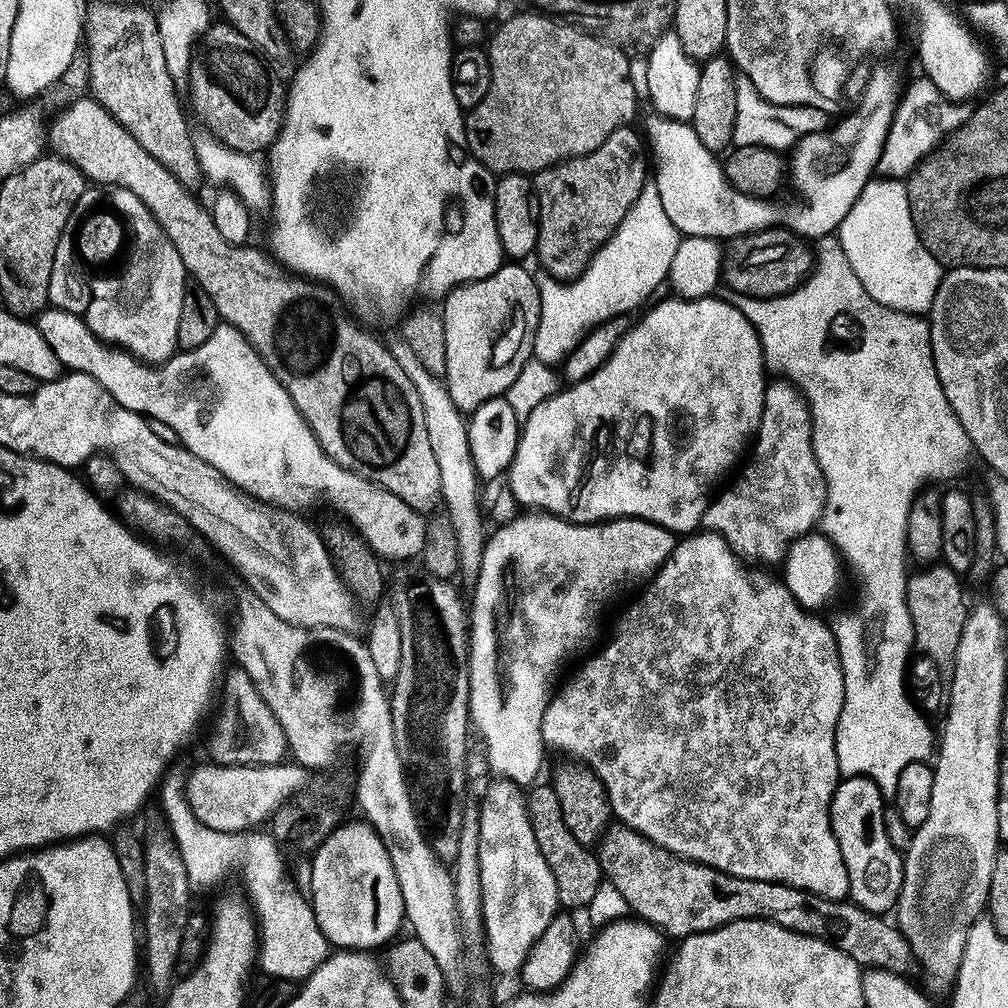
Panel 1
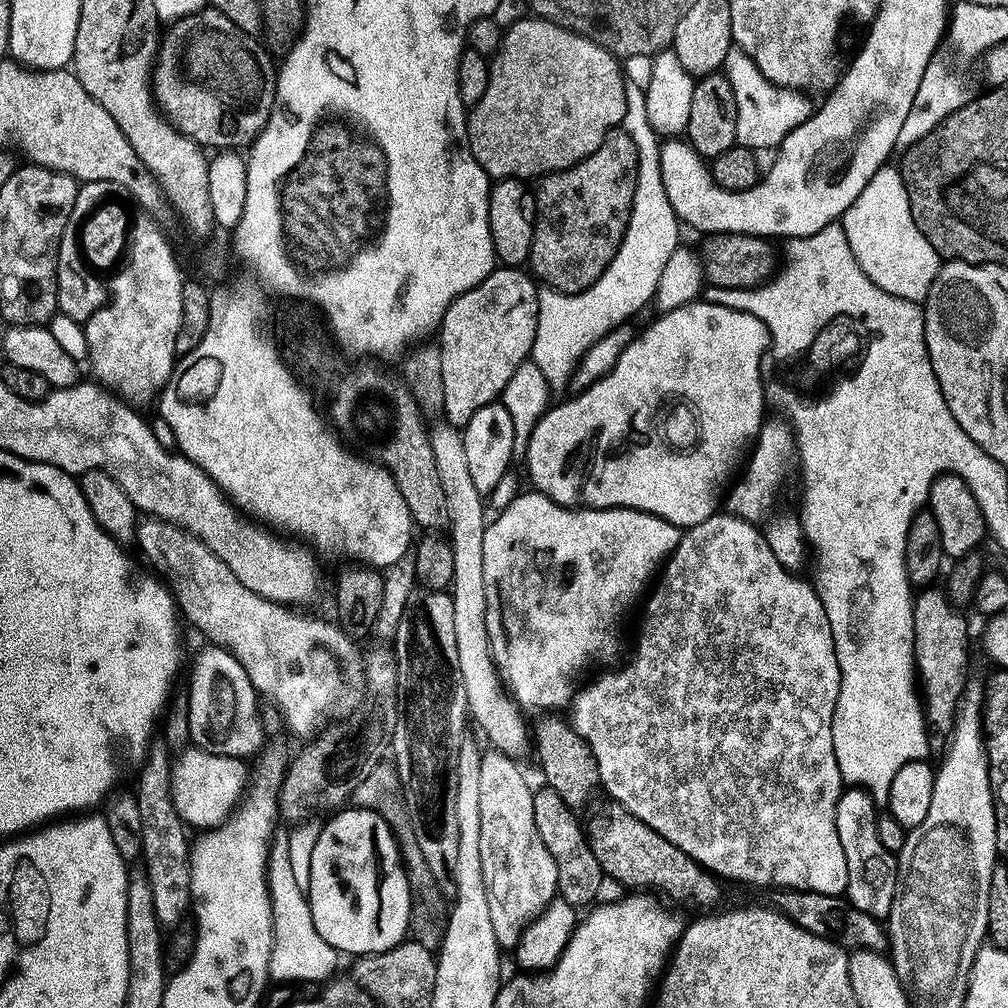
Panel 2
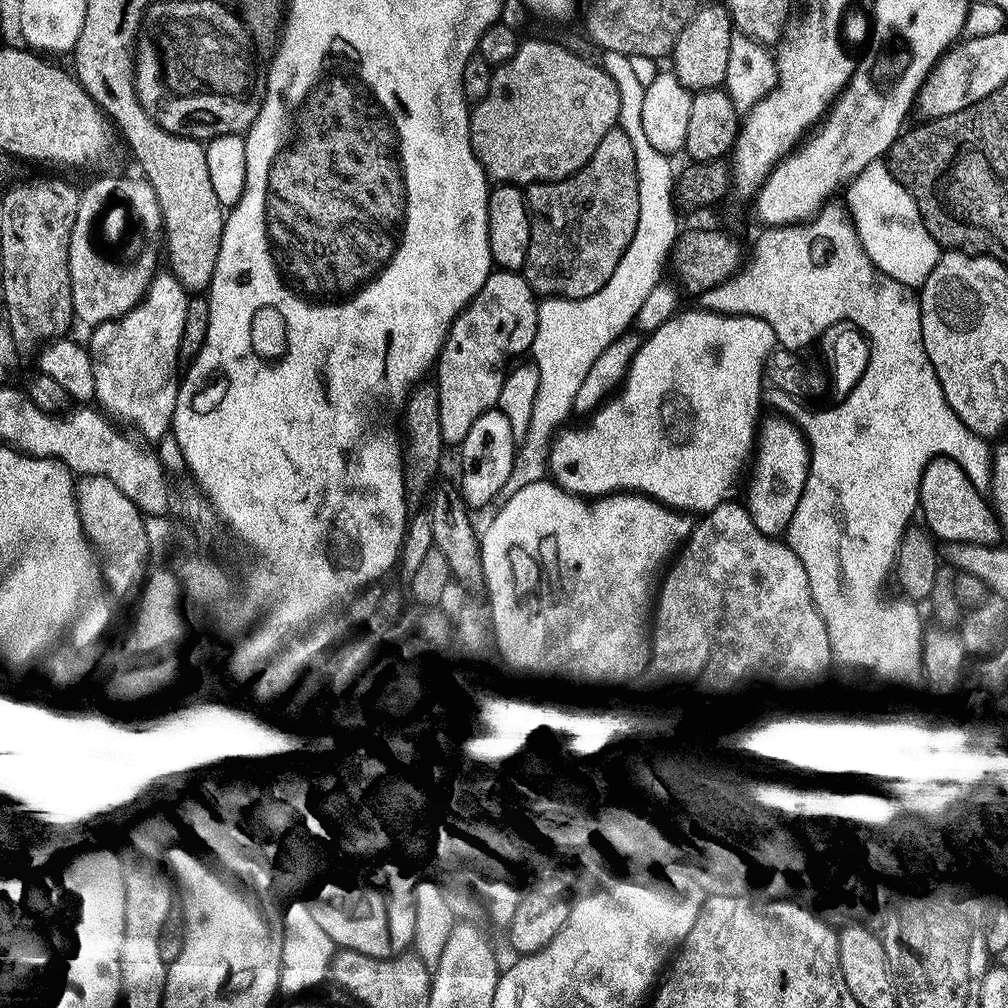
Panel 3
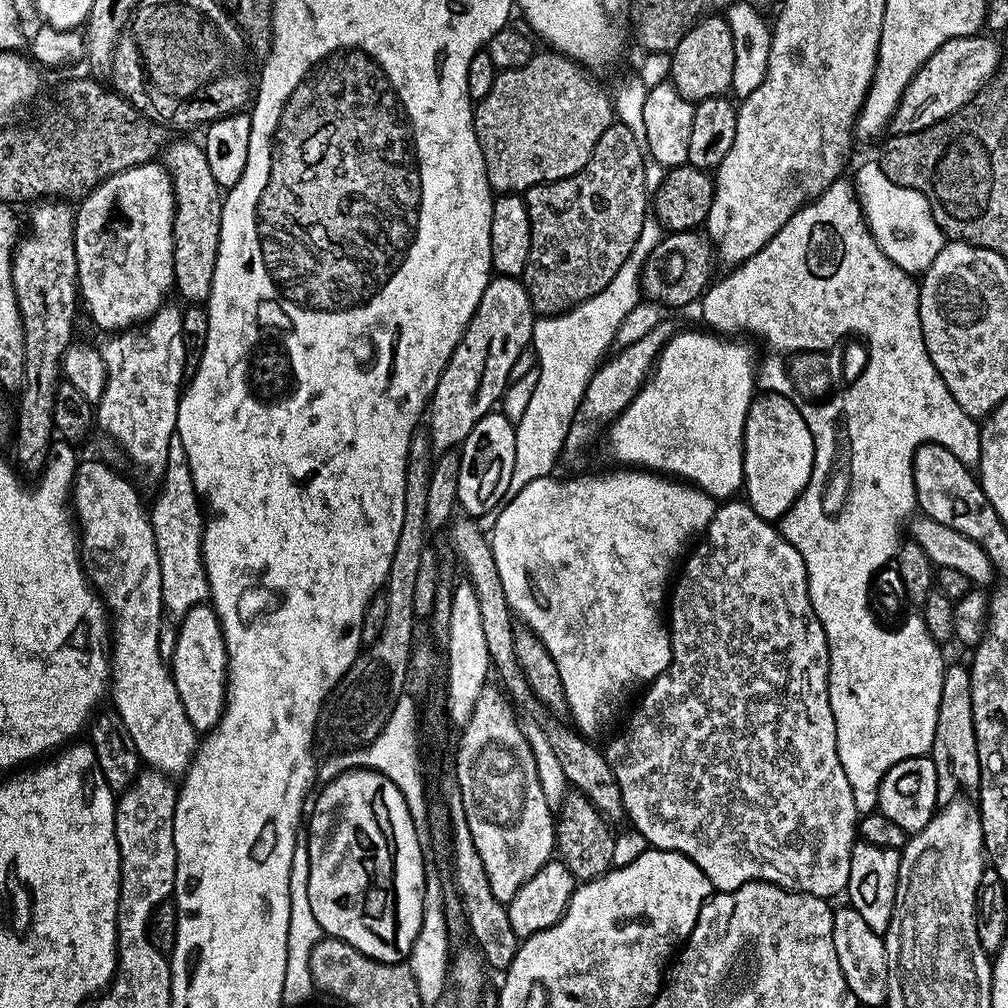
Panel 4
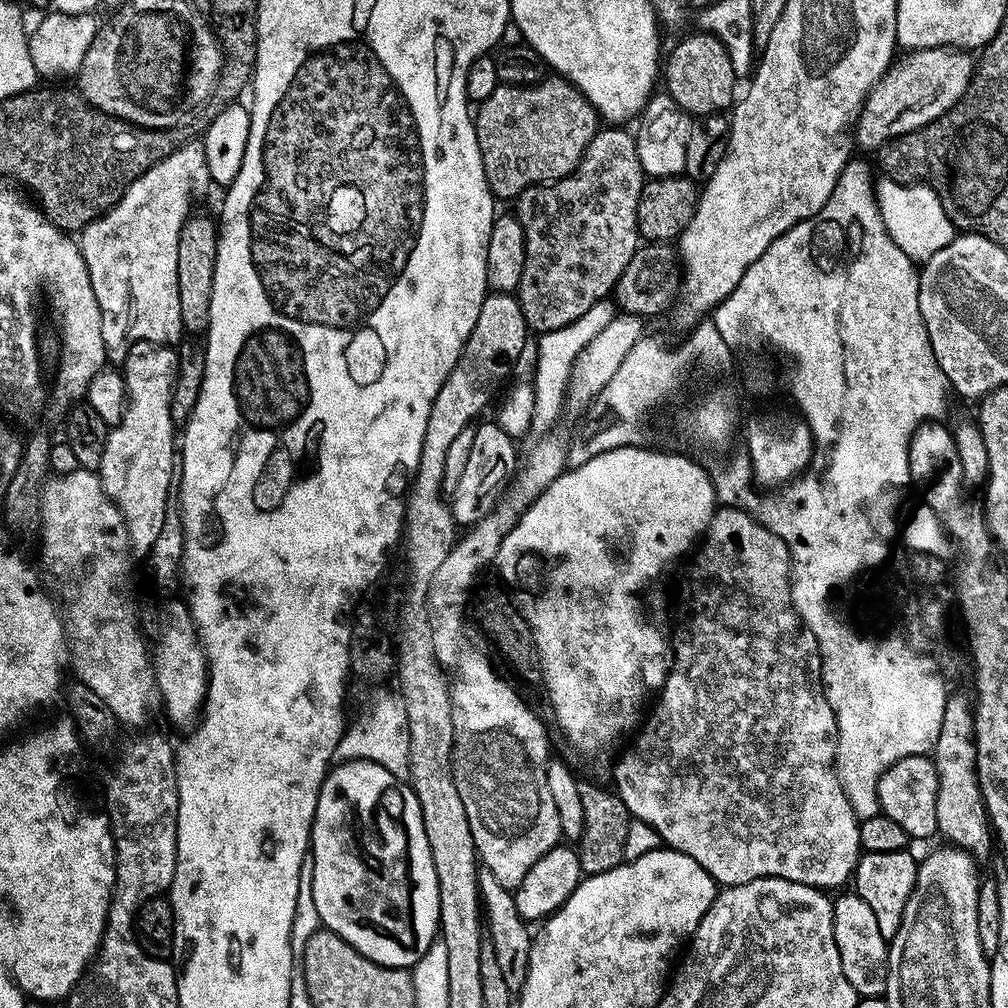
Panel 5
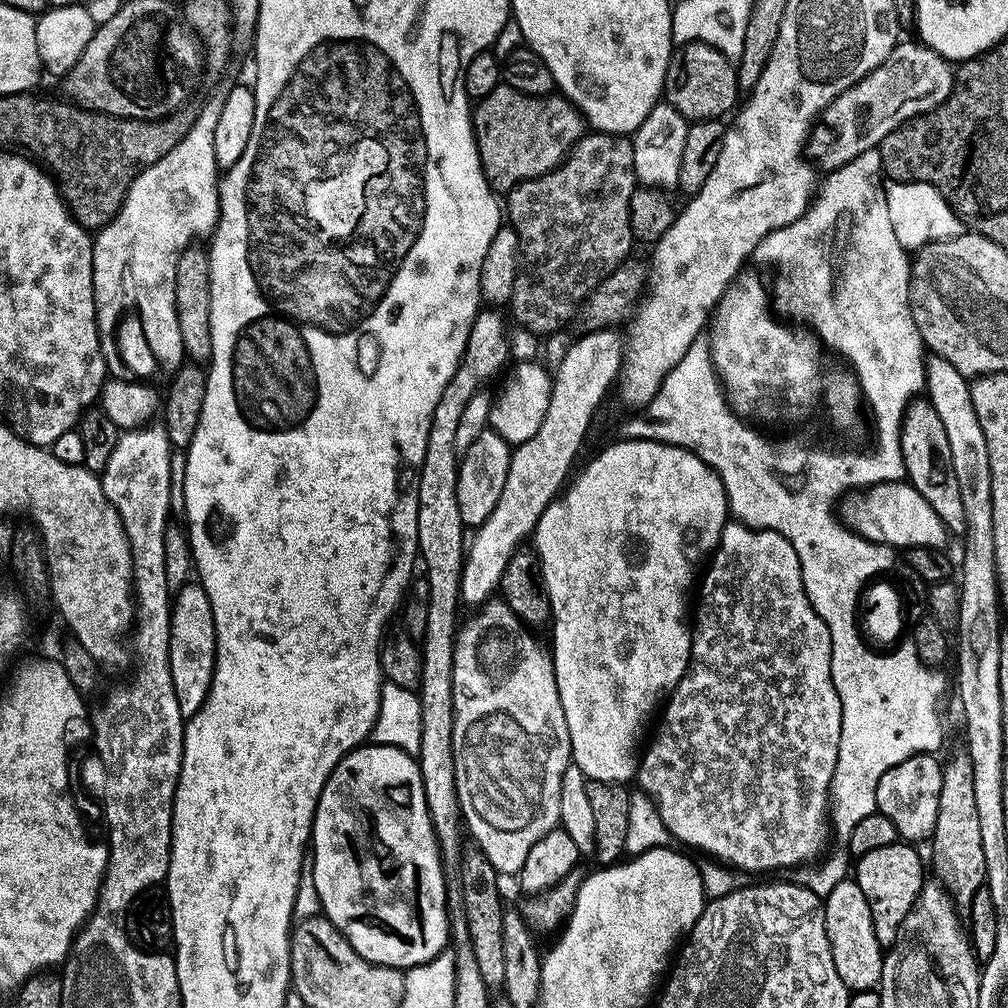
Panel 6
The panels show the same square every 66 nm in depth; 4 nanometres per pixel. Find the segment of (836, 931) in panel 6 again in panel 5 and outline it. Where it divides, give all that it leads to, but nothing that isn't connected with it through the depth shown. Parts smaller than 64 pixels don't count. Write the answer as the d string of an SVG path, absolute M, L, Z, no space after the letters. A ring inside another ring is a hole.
M852 890L840 895L844 894L845 896L835 897L832 905L834 942L838 946L842 974L846 974L846 982L850 982L850 986L861 997L883 997L888 977L889 941L878 930L878 922L874 922L874 914L871 913L870 906L866 906L863 898Z

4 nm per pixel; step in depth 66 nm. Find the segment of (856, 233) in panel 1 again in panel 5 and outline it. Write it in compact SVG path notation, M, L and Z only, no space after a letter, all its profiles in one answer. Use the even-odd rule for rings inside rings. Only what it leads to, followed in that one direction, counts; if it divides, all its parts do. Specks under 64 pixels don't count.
M887 178L877 179L874 187L884 229L913 262L929 260L942 250L942 246L956 239L958 230L950 222L933 188L925 188L922 184L899 184Z

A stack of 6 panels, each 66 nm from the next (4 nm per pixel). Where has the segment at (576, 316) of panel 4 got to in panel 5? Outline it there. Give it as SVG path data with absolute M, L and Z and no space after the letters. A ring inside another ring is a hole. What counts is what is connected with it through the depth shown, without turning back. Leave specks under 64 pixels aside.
M599 300L582 318L562 326L558 330L539 333L536 344L536 377L530 380L534 390L534 418L528 427L528 436L539 438L547 435L553 428L552 423L556 420L556 415L562 412L566 404L568 390L568 378L572 373L572 366L578 354L594 338L594 334L599 334L604 327L612 321L614 308L608 300Z

